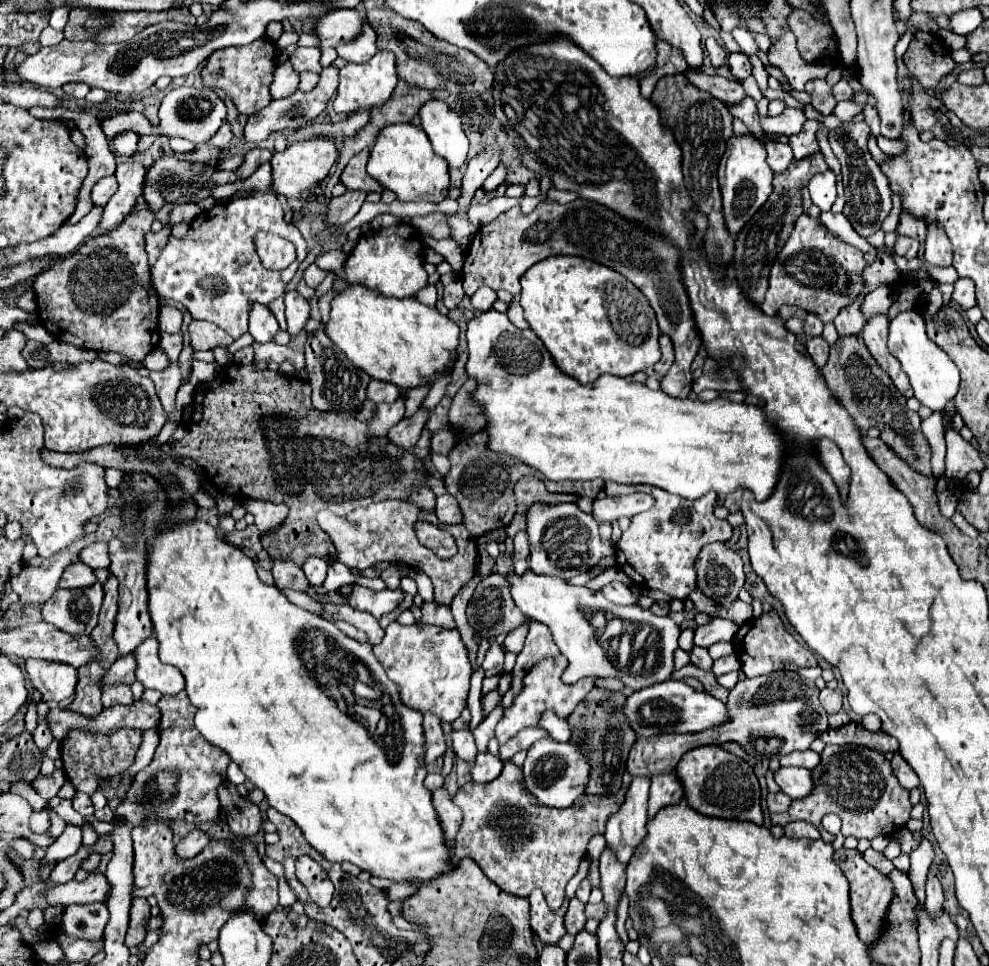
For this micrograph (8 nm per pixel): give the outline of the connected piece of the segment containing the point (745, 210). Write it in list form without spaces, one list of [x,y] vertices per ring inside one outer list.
[[[751,134],[745,136],[731,136],[727,142],[725,156],[721,160],[721,172],[719,172],[719,186],[723,196],[723,212],[727,230],[735,236],[741,226],[765,204],[765,200],[771,194],[771,182],[773,182],[773,170],[767,164],[767,152],[765,146]]]

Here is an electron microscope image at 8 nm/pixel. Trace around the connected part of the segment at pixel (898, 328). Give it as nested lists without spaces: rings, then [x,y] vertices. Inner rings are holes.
[[[905,310],[899,312],[889,326],[889,352],[901,362],[903,372],[909,376],[915,398],[921,400],[923,406],[931,408],[933,412],[939,412],[945,408],[949,400],[959,390],[959,370],[951,362],[951,358],[941,350],[925,332],[925,320],[921,312],[917,310]]]

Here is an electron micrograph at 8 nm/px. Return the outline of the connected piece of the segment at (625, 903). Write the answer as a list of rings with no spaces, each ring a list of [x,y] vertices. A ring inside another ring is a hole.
[[[623,892],[621,900],[619,900],[619,906],[617,906],[617,932],[619,932],[619,938],[623,940],[623,943],[627,944],[629,942],[629,937],[627,929],[625,927],[626,920],[629,917],[629,900]]]

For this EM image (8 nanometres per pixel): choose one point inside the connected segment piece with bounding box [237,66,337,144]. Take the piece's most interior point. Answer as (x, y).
(291, 112)

